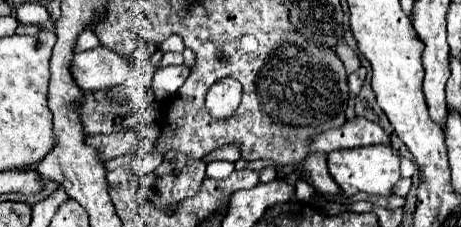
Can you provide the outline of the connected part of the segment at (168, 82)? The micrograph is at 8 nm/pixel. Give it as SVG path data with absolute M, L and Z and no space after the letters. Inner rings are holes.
M172 65L172 67L162 67L154 75L154 85L152 91L158 99L170 97L170 93L176 93L184 81L188 79L190 69L186 65Z

